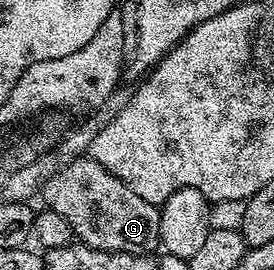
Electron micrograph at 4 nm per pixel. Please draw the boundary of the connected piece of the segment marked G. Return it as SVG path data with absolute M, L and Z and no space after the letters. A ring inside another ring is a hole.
M83 156L60 166L51 178L42 184L40 198L52 212L64 216L74 230L77 241L84 246L108 252L128 252L129 254L149 254L160 246L160 210L155 203L144 200L144 196L136 196L128 184L124 184L112 172L108 172L96 159Z

